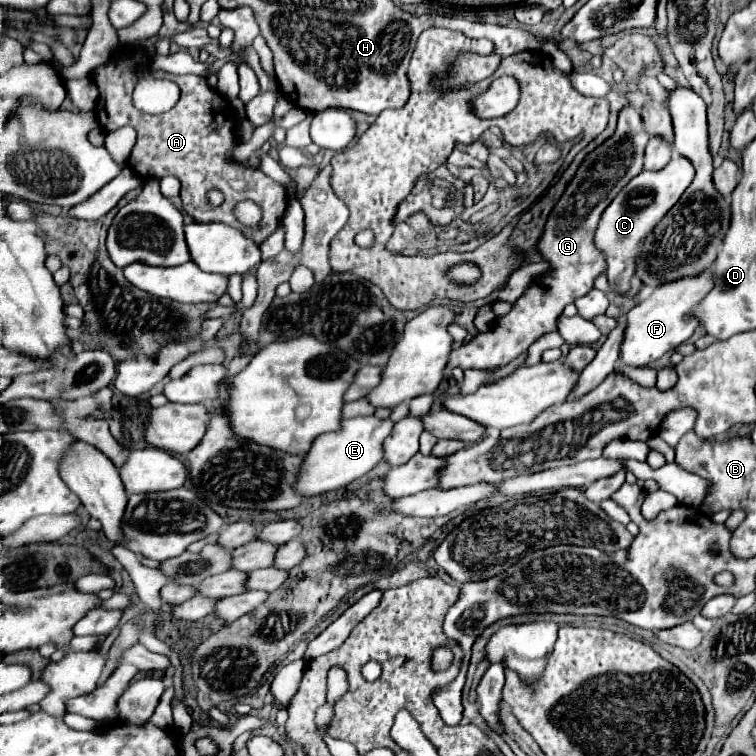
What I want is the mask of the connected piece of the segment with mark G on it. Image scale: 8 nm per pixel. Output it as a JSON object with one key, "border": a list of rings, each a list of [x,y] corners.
{"border":[[[625,107],[619,113],[615,135],[587,155],[547,219],[545,233],[539,241],[539,251],[551,263],[551,271],[543,279],[535,281],[513,303],[513,309],[503,319],[495,321],[493,331],[479,333],[463,347],[453,349],[451,357],[447,359],[447,371],[453,371],[455,367],[487,369],[507,365],[519,357],[519,353],[525,353],[527,347],[541,335],[557,331],[557,319],[565,305],[573,303],[577,297],[587,295],[587,291],[593,289],[593,281],[607,267],[603,251],[599,251],[593,241],[595,229],[605,207],[639,171],[643,171],[643,151],[647,141],[649,135],[643,129],[639,113],[633,107]]]}

